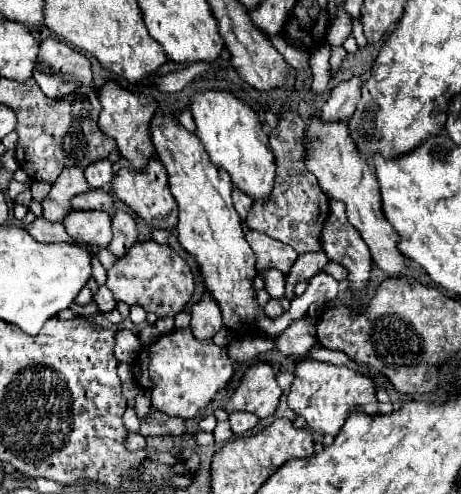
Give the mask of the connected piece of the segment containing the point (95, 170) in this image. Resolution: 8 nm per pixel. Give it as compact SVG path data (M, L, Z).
M99 161L99 163L91 163L91 167L85 169L85 177L91 189L101 189L105 185L111 183L113 179L113 165L111 161Z

